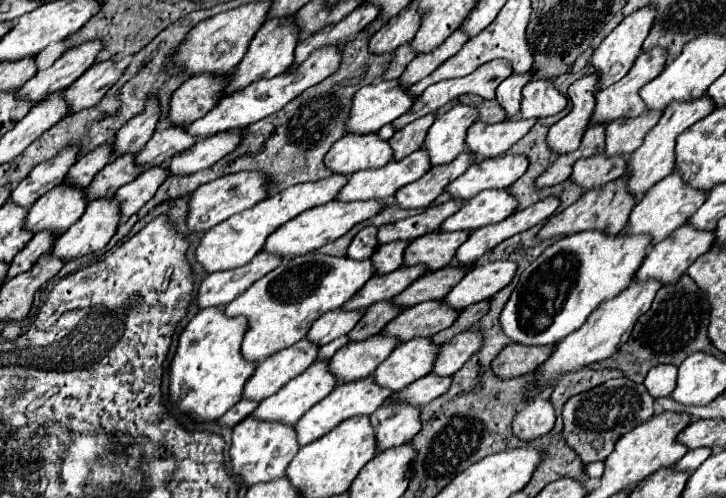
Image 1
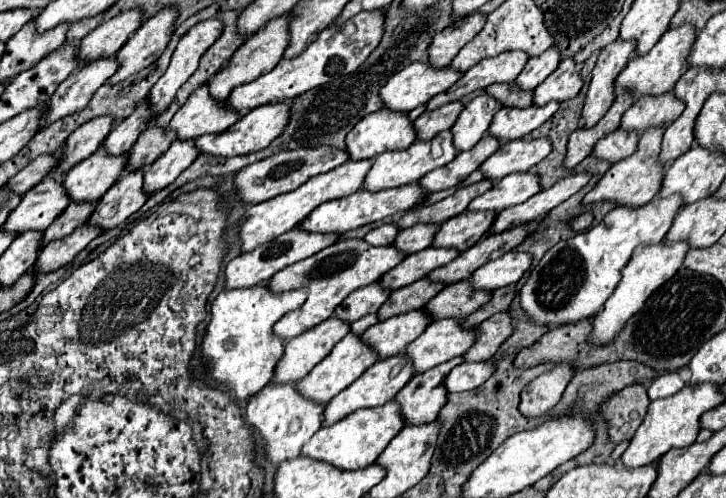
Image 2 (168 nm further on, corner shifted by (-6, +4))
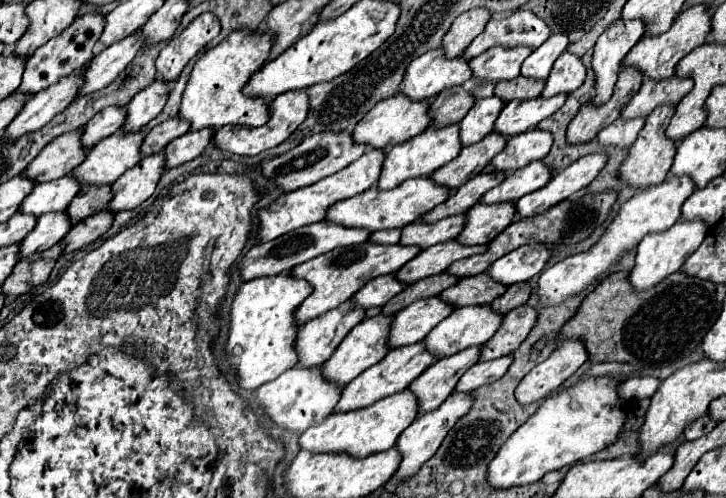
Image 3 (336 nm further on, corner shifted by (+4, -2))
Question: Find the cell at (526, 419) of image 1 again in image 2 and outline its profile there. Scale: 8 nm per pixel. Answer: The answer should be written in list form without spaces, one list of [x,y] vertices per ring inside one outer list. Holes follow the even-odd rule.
[[[560,362],[558,366],[554,364],[552,370],[540,374],[534,378],[524,390],[522,390],[522,402],[520,410],[528,418],[544,416],[554,404],[560,400],[564,388],[574,376],[574,366],[570,362]]]

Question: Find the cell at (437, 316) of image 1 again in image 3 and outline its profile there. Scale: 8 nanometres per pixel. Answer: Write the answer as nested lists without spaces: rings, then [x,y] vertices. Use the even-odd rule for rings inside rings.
[[[476,274],[468,278],[460,278],[458,284],[446,288],[438,298],[448,302],[454,308],[460,306],[476,306],[476,304],[490,304],[494,298],[506,292],[506,286],[488,278],[488,274]]]

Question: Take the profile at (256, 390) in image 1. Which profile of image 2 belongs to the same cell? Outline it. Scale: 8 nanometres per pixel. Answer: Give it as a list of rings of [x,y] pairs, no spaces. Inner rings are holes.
[[[332,316],[326,322],[294,336],[286,344],[286,352],[276,366],[272,382],[298,382],[302,380],[320,360],[324,360],[334,344],[350,332],[350,324]]]

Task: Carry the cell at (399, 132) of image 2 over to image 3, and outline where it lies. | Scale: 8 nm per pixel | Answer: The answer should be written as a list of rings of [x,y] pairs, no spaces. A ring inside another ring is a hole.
[[[396,94],[390,96],[388,100],[382,100],[376,104],[354,128],[352,138],[356,144],[364,144],[374,150],[388,152],[392,146],[402,144],[416,134],[422,134],[428,128],[428,102],[410,102],[406,96]]]

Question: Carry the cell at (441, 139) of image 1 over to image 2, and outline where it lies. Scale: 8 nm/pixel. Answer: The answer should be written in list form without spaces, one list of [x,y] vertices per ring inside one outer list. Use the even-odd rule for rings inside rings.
[[[482,94],[478,98],[474,98],[466,110],[460,114],[458,122],[452,126],[452,134],[454,134],[454,146],[462,152],[462,150],[470,150],[474,148],[480,138],[488,132],[494,114],[502,108],[502,104],[492,98],[490,94]]]

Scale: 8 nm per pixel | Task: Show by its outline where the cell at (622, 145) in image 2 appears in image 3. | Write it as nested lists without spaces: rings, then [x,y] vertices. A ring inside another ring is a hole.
[[[638,118],[638,120],[616,120],[612,122],[608,128],[604,128],[600,134],[598,134],[598,142],[600,146],[618,146],[618,148],[630,148],[634,144],[634,140],[638,138],[638,132],[642,130],[644,126],[644,118]]]

